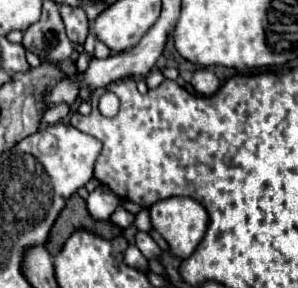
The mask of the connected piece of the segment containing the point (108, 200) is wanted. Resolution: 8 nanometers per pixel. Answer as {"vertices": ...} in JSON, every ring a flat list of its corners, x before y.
{"vertices":[[97,186,87,198,87,212,93,220,109,220,117,206,117,196,107,186]]}

